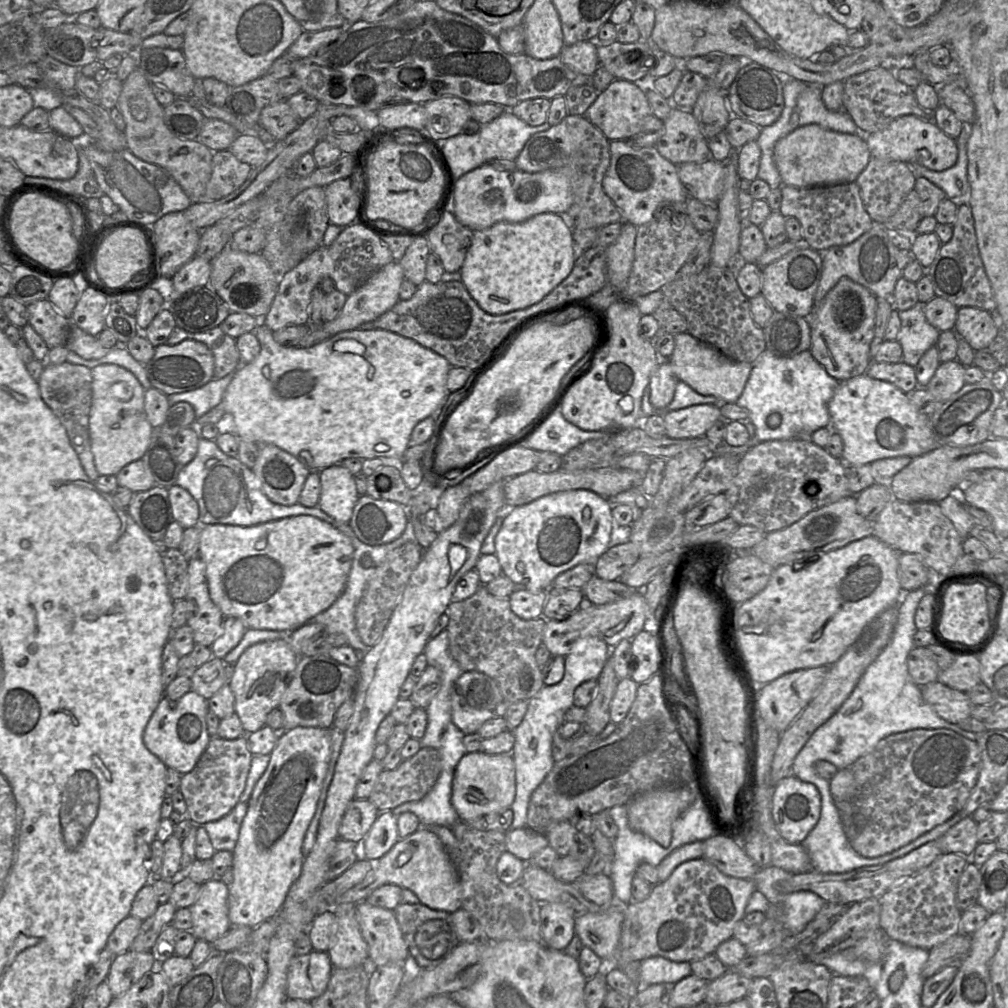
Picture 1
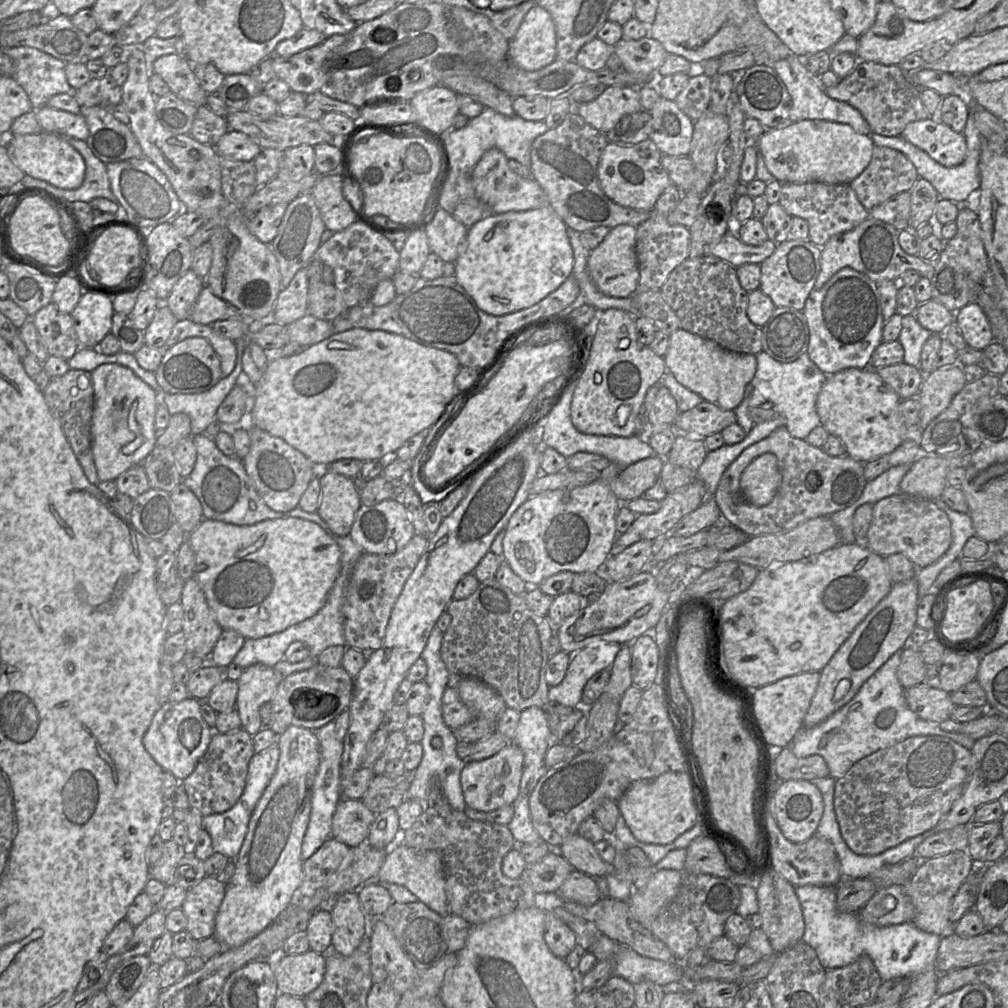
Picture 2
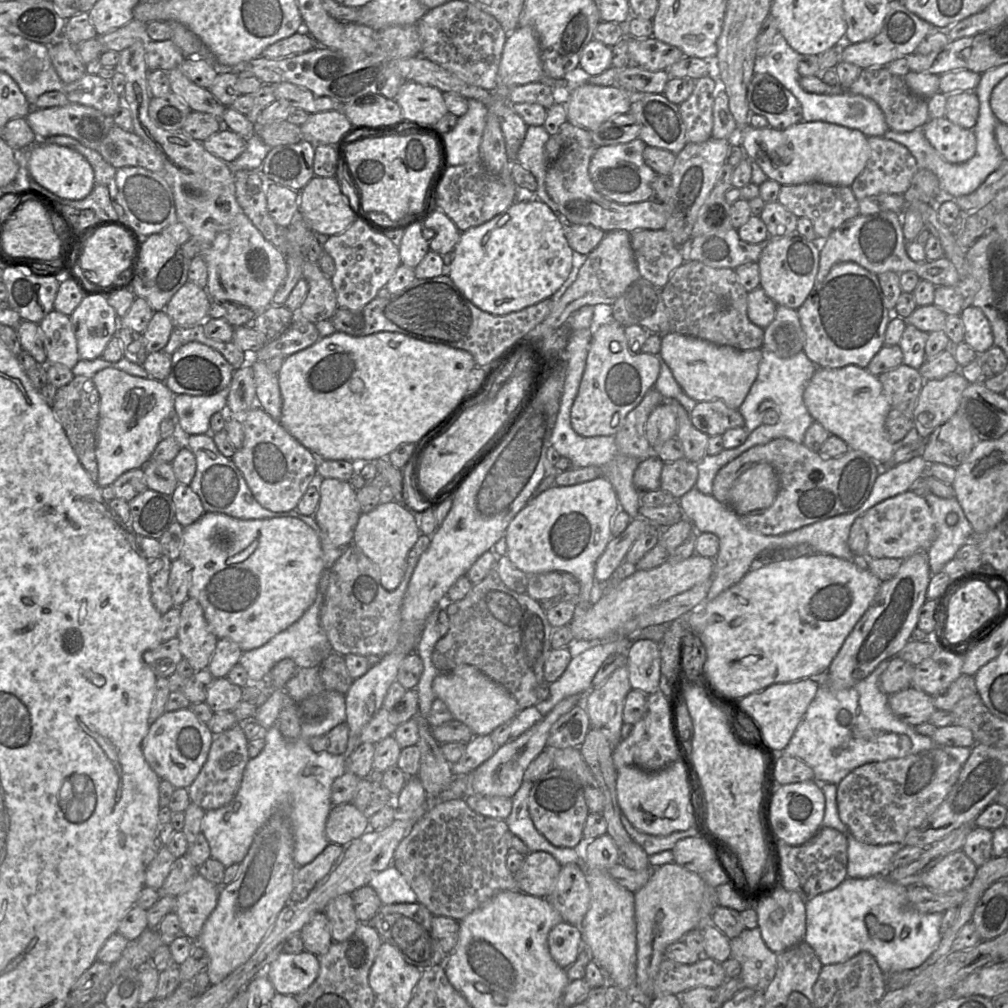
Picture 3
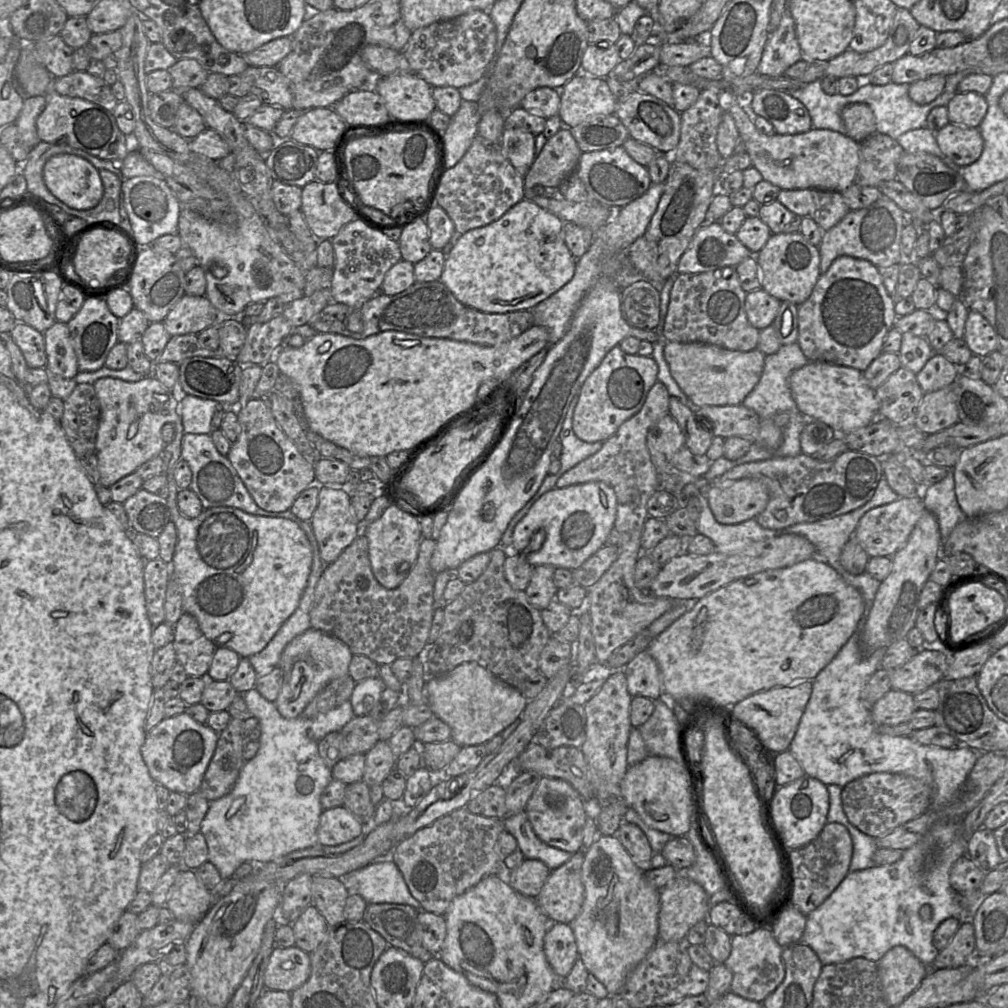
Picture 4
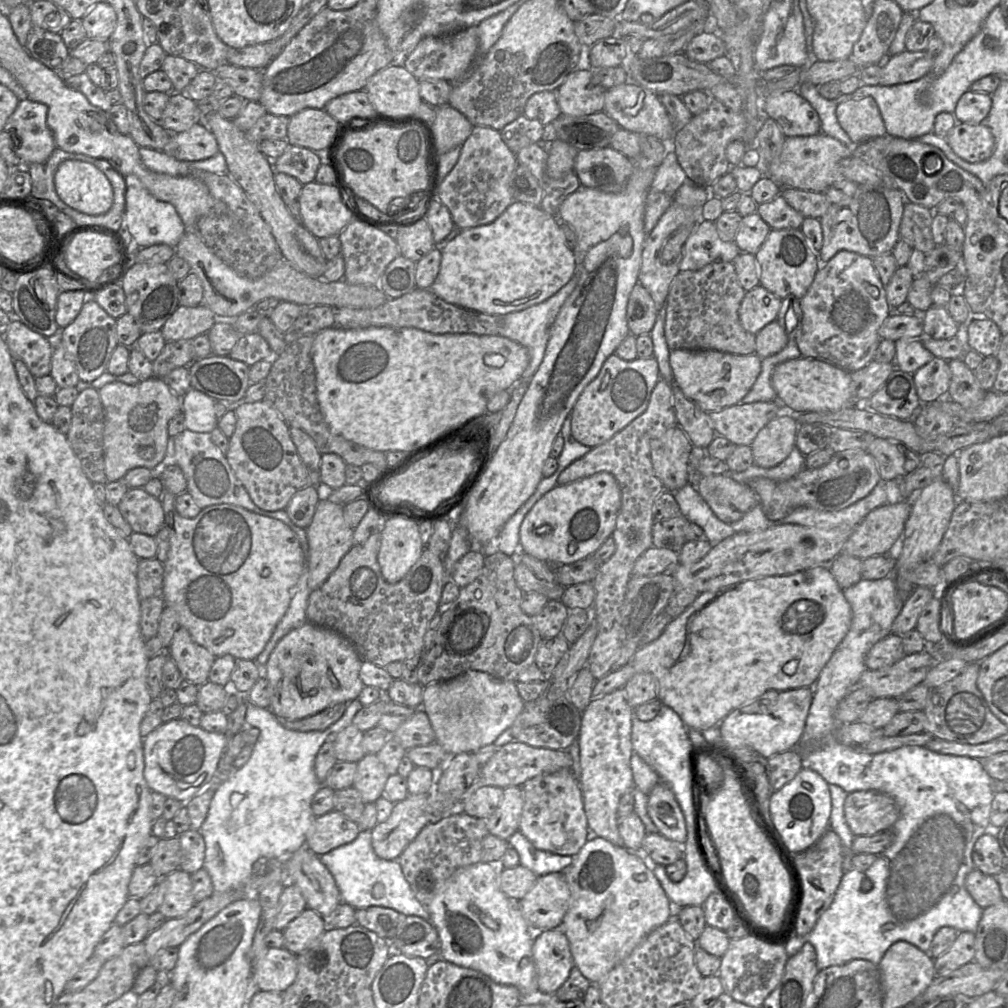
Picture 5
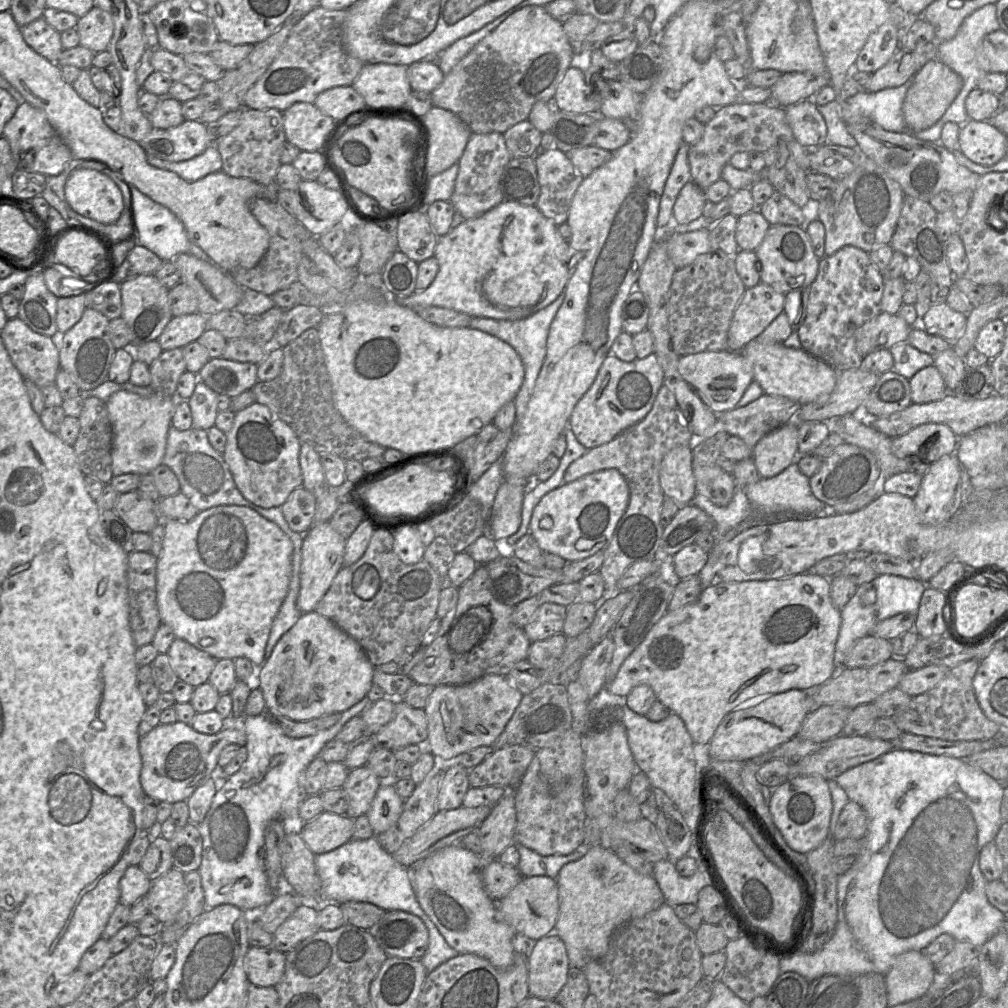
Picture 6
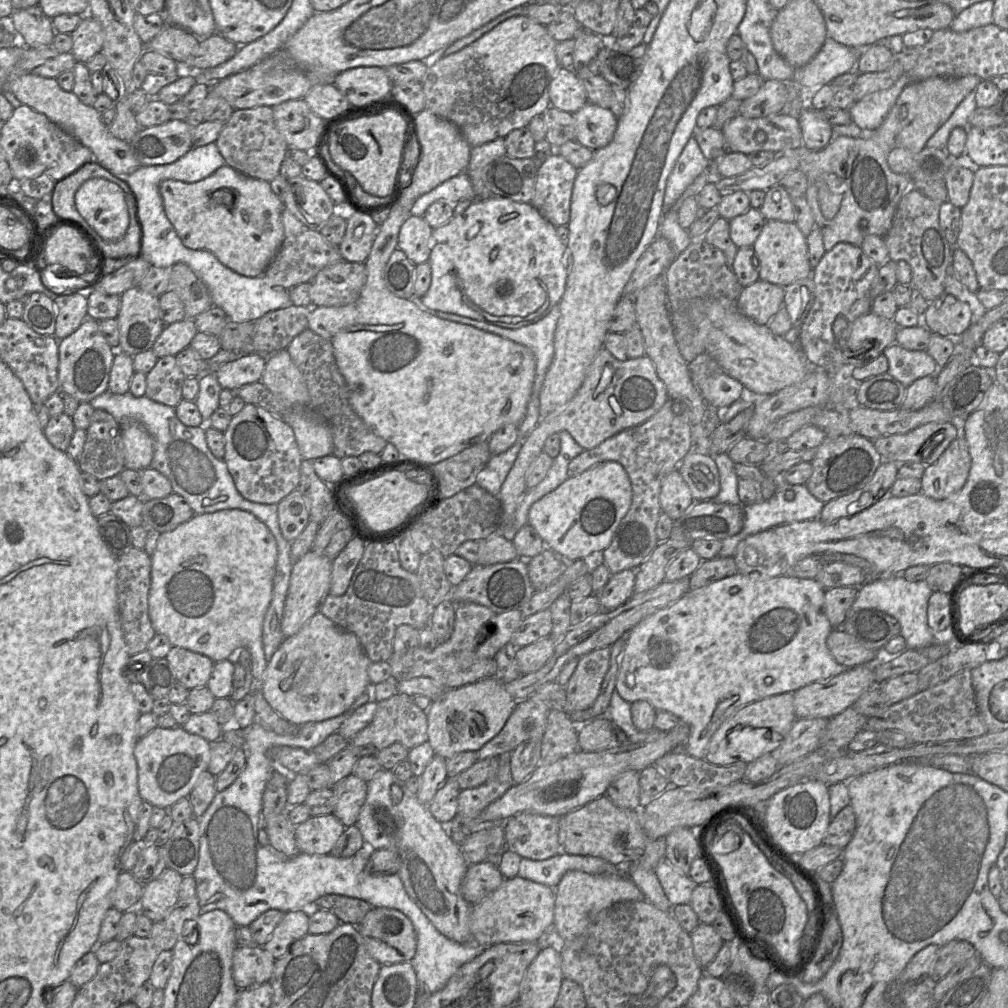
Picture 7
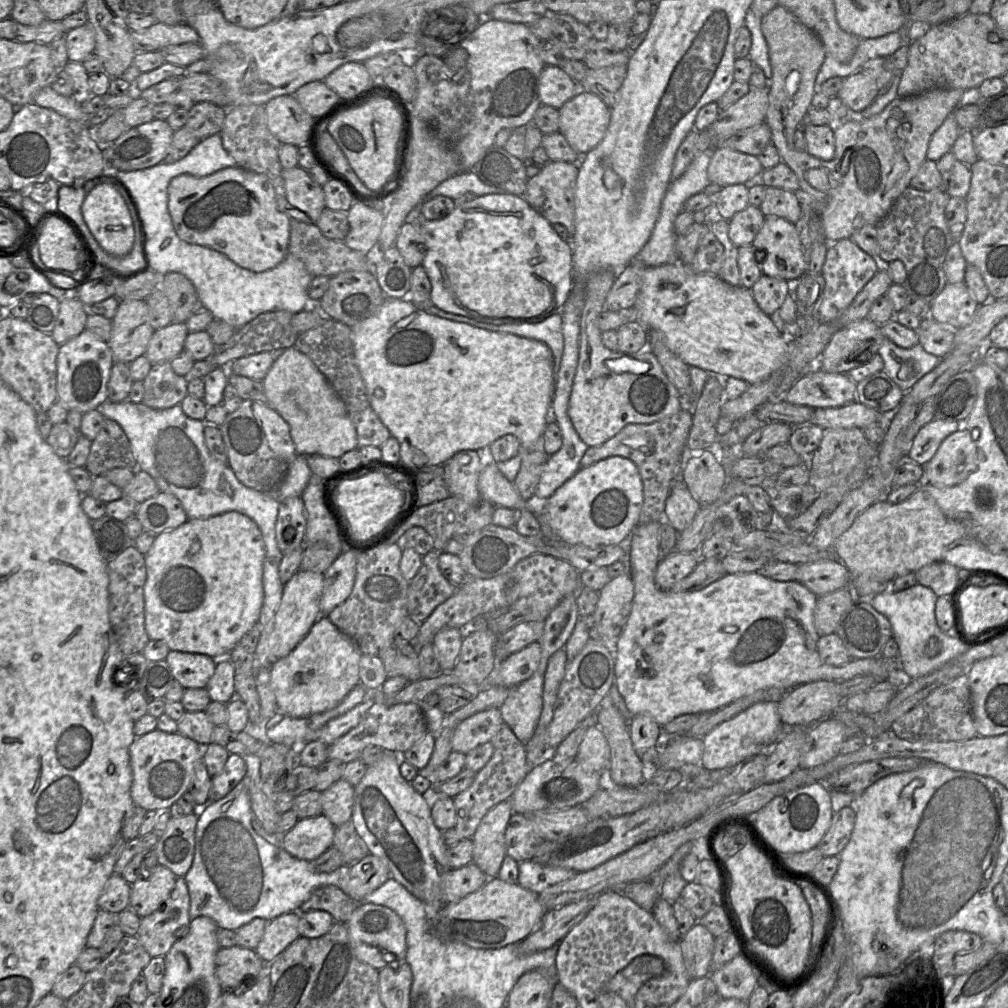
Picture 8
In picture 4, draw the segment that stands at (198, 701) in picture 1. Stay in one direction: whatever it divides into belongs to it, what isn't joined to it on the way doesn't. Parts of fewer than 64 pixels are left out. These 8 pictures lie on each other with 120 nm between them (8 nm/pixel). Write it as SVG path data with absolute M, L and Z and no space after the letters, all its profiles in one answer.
M183 712L163 718L146 733L141 748L151 778L170 792L190 795L197 792L215 752L219 734L206 724L200 724Z

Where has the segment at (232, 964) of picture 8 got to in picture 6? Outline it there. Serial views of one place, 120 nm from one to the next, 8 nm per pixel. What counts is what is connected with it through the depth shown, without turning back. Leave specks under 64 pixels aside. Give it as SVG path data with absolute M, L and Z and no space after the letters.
M250 947L244 958L244 970L250 986L274 987L285 972L285 953L272 947Z

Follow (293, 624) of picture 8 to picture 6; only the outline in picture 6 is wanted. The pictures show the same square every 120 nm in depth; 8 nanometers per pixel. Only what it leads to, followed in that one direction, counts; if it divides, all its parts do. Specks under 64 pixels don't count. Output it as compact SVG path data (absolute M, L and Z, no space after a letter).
M329 522L313 525L303 535L300 590L297 598L297 608L301 614L314 611L318 602L331 586L333 579L343 567L346 541L347 539L336 532Z

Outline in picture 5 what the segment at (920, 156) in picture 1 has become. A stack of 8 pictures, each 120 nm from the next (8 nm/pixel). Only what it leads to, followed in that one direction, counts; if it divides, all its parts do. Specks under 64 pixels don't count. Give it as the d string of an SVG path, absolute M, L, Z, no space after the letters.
M957 122L945 138L953 151L969 163L987 160L995 151L995 138L986 123Z

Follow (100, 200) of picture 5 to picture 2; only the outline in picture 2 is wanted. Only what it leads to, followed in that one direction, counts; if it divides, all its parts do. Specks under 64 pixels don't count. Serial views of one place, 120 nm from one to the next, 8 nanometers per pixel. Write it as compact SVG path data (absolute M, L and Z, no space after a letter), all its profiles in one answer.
M46 131L37 134L8 135L5 145L11 159L28 176L67 190L79 188L84 181L85 161L65 136Z

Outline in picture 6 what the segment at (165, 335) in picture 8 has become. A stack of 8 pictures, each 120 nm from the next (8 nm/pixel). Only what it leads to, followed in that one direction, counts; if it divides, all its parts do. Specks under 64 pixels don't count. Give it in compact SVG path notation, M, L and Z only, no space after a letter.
M199 312L174 316L157 340L163 351L183 348L197 341L207 328L207 316Z

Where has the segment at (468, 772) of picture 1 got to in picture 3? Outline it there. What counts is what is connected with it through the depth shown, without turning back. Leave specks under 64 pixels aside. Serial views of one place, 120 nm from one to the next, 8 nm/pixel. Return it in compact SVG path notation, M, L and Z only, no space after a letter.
M572 695L557 703L553 709L530 729L497 748L496 752L471 772L471 793L483 796L512 798L518 791L529 764L547 747L552 725L576 705L582 705L585 695Z

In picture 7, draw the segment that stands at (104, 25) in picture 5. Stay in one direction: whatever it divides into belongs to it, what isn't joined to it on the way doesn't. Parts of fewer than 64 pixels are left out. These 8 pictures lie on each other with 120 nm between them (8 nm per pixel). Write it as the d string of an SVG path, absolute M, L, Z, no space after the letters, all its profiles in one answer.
M83 15L78 26L70 34L73 40L71 53L77 62L86 63L103 47L102 26L90 15Z

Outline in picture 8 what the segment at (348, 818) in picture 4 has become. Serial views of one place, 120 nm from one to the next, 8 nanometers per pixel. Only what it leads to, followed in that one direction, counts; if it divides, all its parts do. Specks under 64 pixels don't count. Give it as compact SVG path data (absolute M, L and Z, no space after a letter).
M323 814L299 819L295 826L279 838L280 845L293 857L312 861L321 856L333 845L335 826Z

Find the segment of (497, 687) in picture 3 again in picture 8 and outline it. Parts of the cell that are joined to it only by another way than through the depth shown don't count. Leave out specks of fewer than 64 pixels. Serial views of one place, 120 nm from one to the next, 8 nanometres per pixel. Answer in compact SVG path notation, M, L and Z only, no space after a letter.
M499 708L478 712L457 725L452 736L452 751L468 753L477 746L491 742L504 720Z

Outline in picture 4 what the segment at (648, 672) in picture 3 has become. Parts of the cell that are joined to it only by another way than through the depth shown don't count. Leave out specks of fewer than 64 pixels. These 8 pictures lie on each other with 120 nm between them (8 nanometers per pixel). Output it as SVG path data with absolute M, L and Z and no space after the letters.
M647 650L638 653L624 668L627 689L632 697L643 696L653 701L662 695L661 673Z

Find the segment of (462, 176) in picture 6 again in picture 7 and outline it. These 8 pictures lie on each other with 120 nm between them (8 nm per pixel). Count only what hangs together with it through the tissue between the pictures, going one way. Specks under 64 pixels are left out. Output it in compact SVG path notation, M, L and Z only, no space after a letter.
M502 137L471 148L465 172L473 186L475 199L491 196L487 188L488 166L504 155L506 155L506 147L505 139Z

